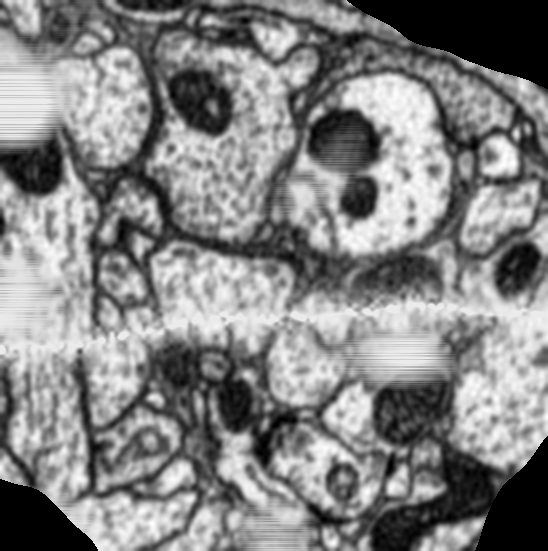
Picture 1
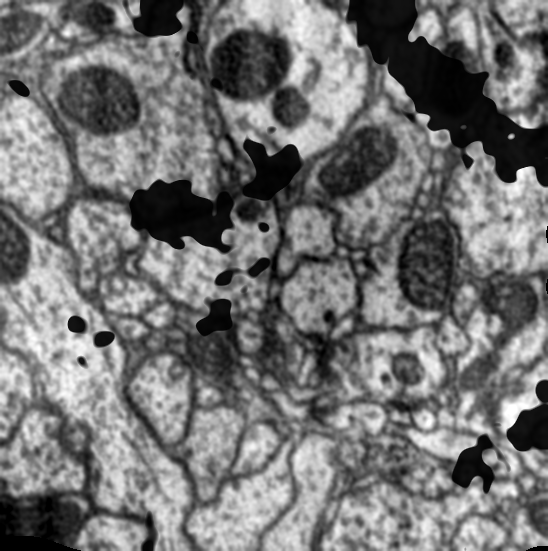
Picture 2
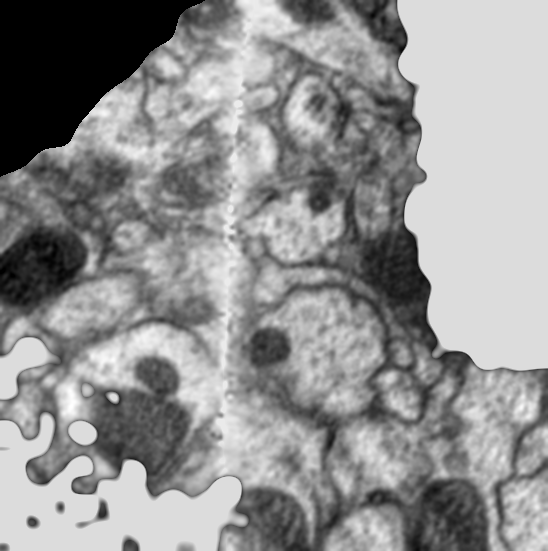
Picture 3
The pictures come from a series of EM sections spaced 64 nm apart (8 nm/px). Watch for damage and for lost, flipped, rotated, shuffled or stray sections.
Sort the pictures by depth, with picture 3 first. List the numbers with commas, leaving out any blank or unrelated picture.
3, 2, 1

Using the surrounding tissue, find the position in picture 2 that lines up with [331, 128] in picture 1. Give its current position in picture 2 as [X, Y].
[229, 61]

